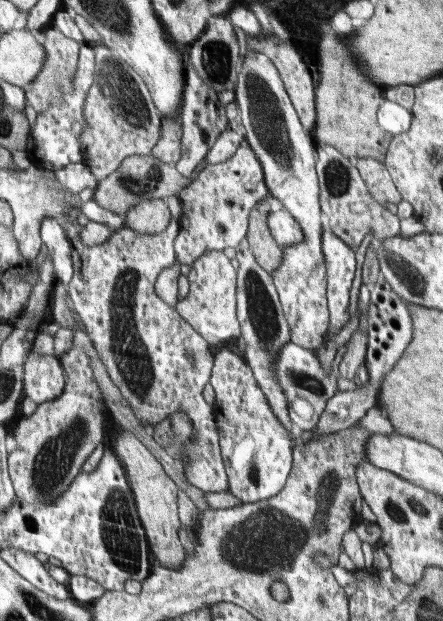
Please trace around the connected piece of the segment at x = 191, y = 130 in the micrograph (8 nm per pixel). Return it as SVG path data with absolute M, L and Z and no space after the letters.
M187 65L187 85L185 85L185 102L182 105L183 133L181 135L181 159L175 163L183 180L190 180L193 169L201 163L207 155L219 134L228 127L229 119L213 89L203 83L198 77L195 67Z

